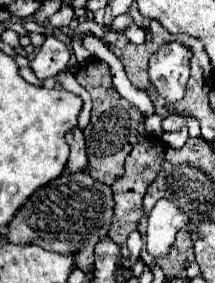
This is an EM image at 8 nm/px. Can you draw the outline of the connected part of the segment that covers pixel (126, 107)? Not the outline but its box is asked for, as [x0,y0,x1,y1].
[76,59,146,185]

